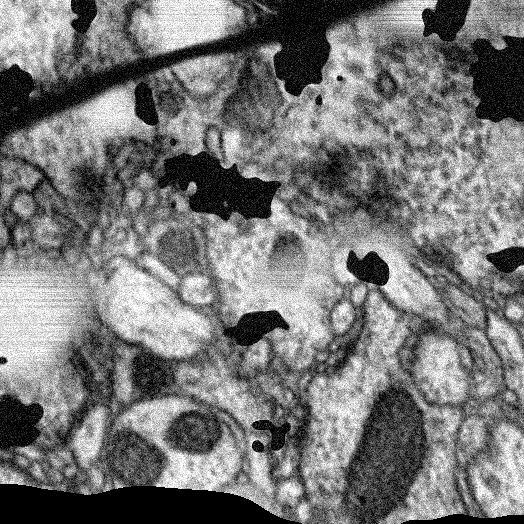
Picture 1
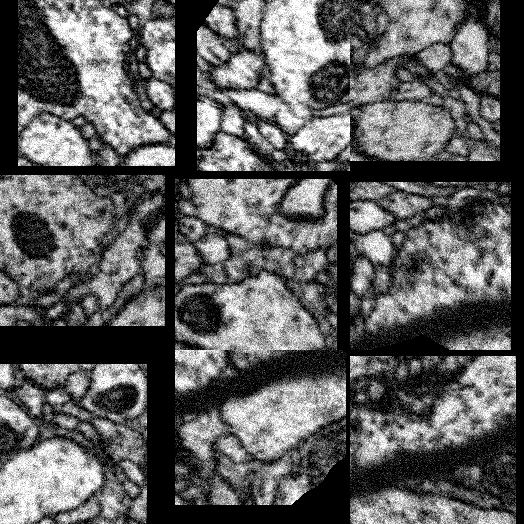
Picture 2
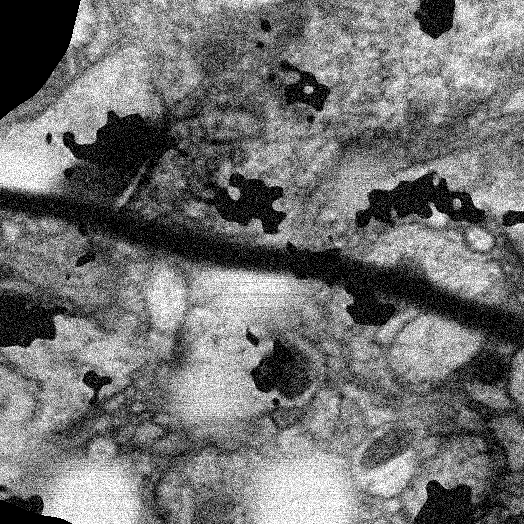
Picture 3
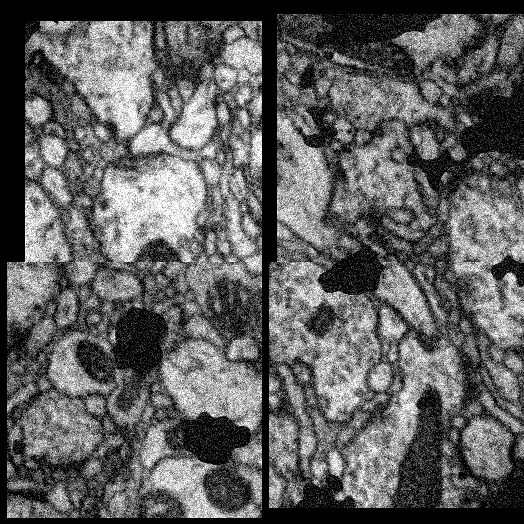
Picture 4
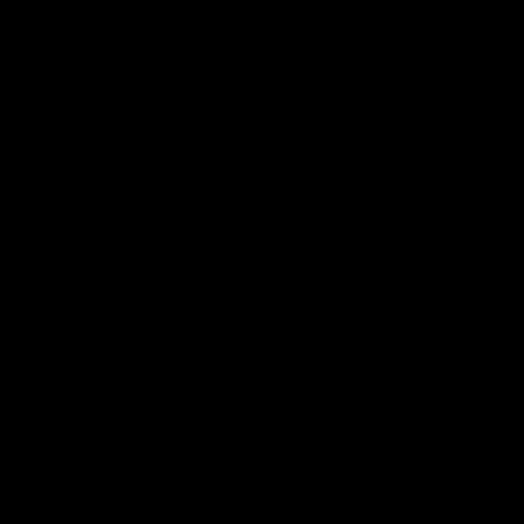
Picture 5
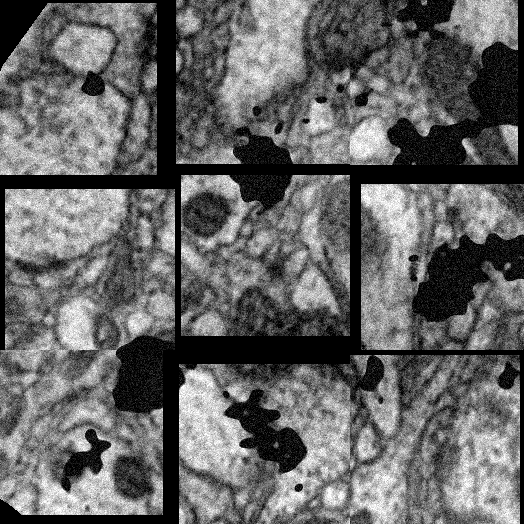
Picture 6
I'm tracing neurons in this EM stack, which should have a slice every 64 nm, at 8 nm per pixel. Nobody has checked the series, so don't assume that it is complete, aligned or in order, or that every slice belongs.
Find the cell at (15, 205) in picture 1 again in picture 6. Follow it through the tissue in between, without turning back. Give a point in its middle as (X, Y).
(144, 229)

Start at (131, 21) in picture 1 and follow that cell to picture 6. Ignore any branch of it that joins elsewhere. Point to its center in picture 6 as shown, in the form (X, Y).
(352, 87)

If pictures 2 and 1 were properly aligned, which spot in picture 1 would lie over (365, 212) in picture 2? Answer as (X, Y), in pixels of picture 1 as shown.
(500, 334)

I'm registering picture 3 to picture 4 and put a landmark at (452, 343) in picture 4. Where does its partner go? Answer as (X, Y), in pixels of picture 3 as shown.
(471, 146)

